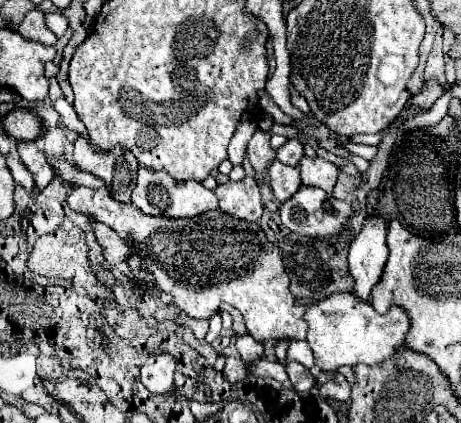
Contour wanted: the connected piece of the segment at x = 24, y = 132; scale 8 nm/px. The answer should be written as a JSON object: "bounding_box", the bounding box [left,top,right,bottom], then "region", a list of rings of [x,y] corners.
{"bounding_box":[2,109,42,141],"region":[[[12,109],[2,117],[2,125],[6,135],[16,141],[34,141],[42,131],[40,119],[28,109]]]}

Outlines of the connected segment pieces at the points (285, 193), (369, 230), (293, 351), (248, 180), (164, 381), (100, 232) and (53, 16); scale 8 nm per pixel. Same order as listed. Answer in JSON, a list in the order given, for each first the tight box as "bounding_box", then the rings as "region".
[{"bounding_box":[270,161,302,203],"region":[[[274,161],[270,165],[270,189],[280,203],[284,203],[288,197],[292,197],[292,193],[296,193],[296,189],[300,189],[300,185],[302,185],[300,171],[296,167],[284,165],[280,161]]]},{"bounding_box":[348,215,388,303],"region":[[[372,215],[364,221],[360,235],[352,241],[348,251],[348,269],[354,279],[352,293],[358,299],[366,303],[370,301],[374,285],[382,277],[386,257],[388,257],[386,225],[382,217]]]},{"bounding_box":[288,341,314,369],"region":[[[292,341],[290,349],[288,349],[288,359],[294,359],[294,361],[302,363],[306,369],[314,367],[312,349],[306,345],[306,341]]]},{"bounding_box":[214,177,262,223],"region":[[[244,177],[242,181],[228,181],[214,189],[218,197],[218,209],[230,217],[256,223],[262,217],[260,191],[254,177]]]},{"bounding_box":[140,353,174,395],"region":[[[168,353],[150,355],[150,363],[142,365],[140,379],[142,385],[152,391],[154,395],[170,393],[174,389],[174,357]]]},{"bounding_box":[92,221,128,265],"region":[[[92,221],[92,233],[94,233],[98,245],[102,247],[104,259],[110,265],[118,265],[118,263],[124,263],[128,259],[128,247],[112,227]]]},{"bounding_box":[44,13,68,37],"region":[[[48,13],[44,17],[44,23],[46,27],[56,35],[56,37],[62,37],[66,27],[68,27],[68,19],[64,19],[64,15],[58,15],[58,13]]]}]

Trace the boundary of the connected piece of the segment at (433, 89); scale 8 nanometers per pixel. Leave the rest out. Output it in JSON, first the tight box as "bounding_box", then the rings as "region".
{"bounding_box":[410,81,444,109],"region":[[[426,81],[422,93],[420,93],[420,95],[412,95],[410,101],[412,101],[412,105],[416,105],[416,107],[430,109],[430,107],[436,103],[436,99],[442,97],[442,95],[444,95],[444,91],[442,91],[442,87],[440,87],[436,81]]]}

